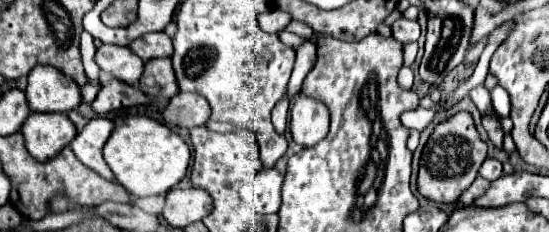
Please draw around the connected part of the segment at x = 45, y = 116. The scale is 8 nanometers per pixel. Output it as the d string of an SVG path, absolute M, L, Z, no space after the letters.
M32 113L26 123L22 125L22 135L26 139L26 149L28 153L38 159L38 161L48 161L54 155L58 155L66 145L70 145L70 141L76 137L76 127L74 123L68 119L66 113Z

